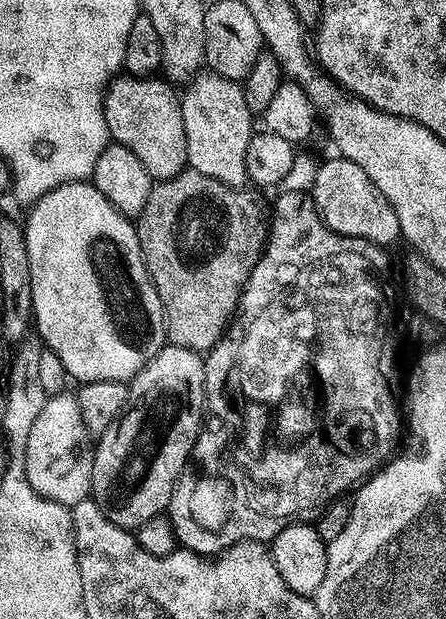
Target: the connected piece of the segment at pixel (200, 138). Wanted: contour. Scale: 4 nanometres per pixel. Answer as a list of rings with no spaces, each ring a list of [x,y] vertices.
[[[203,72],[186,90],[187,95],[184,93],[181,98],[181,116],[185,120],[188,167],[213,180],[221,180],[226,186],[246,187],[249,179],[245,154],[249,152],[253,133],[253,115],[249,104],[245,104],[242,85],[220,74]]]

